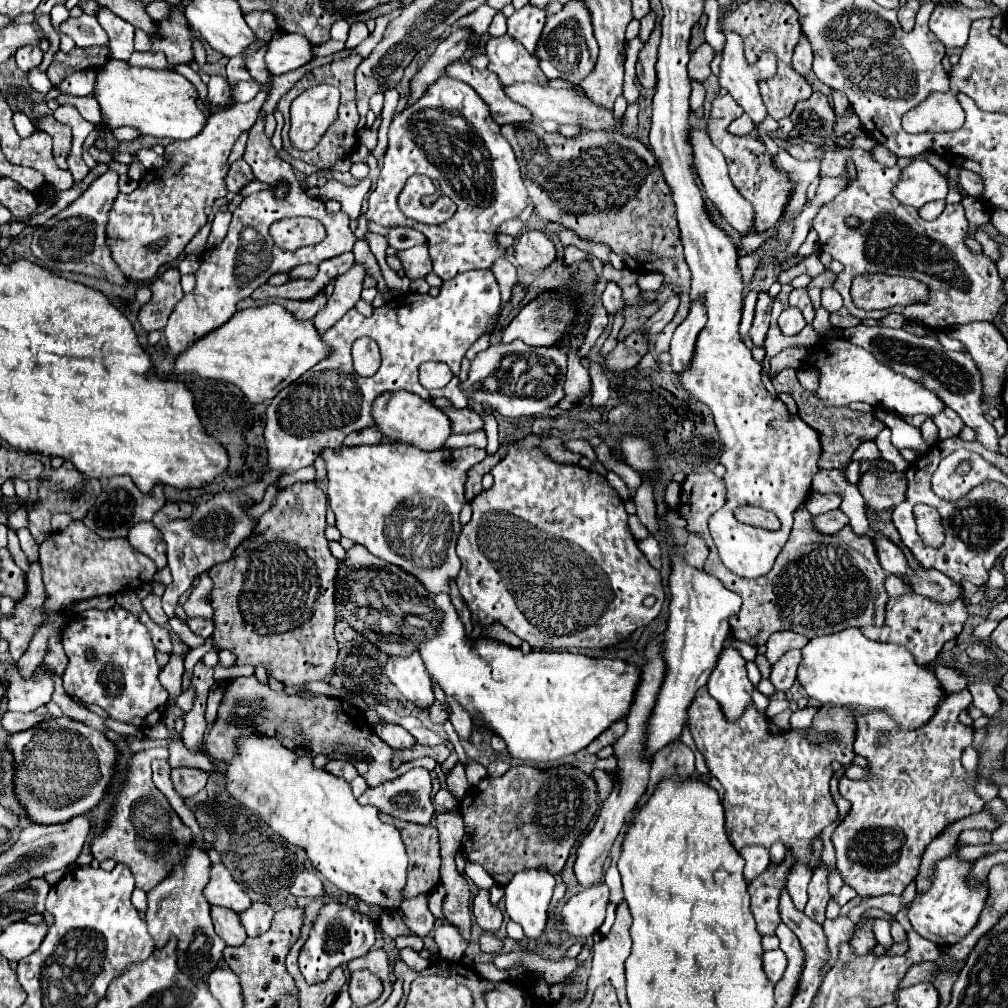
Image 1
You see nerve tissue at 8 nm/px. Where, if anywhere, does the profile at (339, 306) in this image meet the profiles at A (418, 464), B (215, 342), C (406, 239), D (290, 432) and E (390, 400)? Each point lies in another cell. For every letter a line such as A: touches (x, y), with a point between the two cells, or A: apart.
A: apart
B: touches (315, 328)
C: apart
D: touches (338, 320)
E: apart

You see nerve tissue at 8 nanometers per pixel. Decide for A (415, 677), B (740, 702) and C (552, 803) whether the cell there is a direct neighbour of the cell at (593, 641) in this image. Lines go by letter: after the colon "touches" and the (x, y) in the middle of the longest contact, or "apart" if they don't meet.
A: apart
B: apart
C: apart

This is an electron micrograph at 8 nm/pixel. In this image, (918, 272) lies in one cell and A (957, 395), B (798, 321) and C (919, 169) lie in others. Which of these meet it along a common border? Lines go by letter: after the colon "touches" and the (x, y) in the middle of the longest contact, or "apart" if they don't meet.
A: touches (932, 328)
B: apart
C: touches (897, 199)

